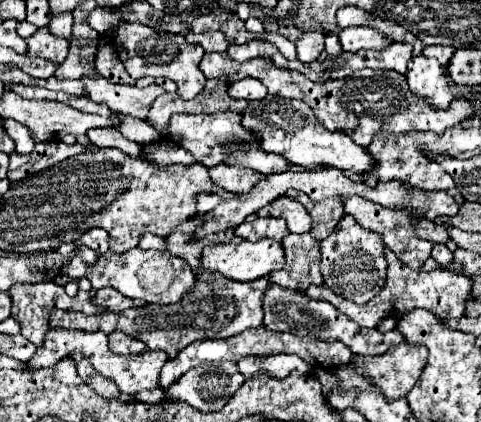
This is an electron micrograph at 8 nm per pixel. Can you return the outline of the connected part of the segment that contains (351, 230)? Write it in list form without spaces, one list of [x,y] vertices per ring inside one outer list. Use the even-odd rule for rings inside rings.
[[[343,216],[337,228],[325,240],[321,240],[321,274],[325,278],[325,286],[329,286],[345,300],[357,304],[369,302],[385,286],[387,260],[383,250],[385,244],[381,240],[381,234],[359,226],[353,216]]]

